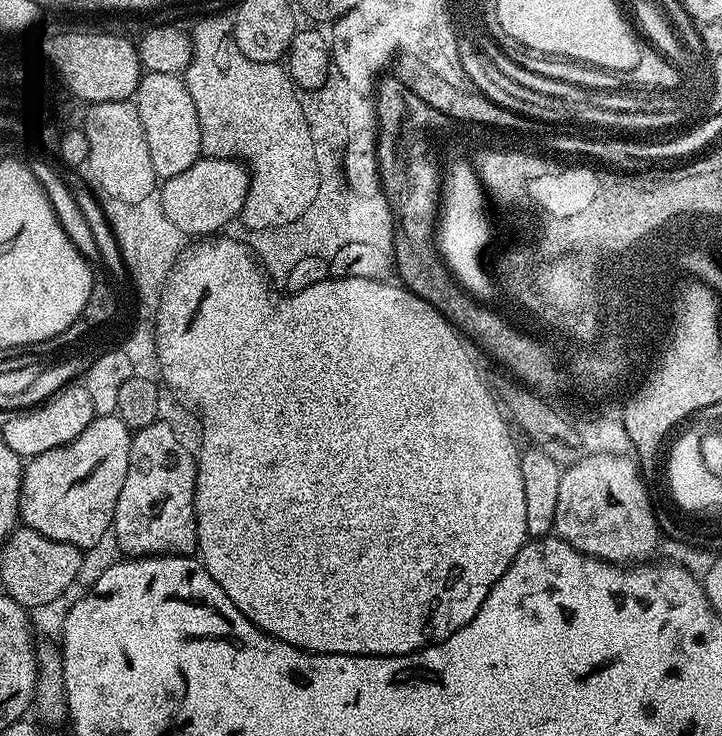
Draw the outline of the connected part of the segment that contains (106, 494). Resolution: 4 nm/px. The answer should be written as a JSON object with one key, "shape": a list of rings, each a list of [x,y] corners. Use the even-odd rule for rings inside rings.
{"shape":[[[116,414],[97,415],[74,442],[29,459],[24,470],[24,485],[20,487],[20,520],[51,540],[66,542],[81,550],[94,547],[103,536],[109,535],[112,527],[118,494],[122,494],[122,482],[126,482],[126,470],[130,466],[132,437],[133,433]]]}

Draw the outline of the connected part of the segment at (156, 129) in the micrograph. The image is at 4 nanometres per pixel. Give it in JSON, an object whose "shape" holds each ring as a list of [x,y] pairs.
{"shape":[[[144,72],[136,88],[134,103],[142,118],[146,146],[150,146],[150,162],[154,162],[154,170],[161,181],[189,169],[200,159],[202,130],[198,110],[194,110],[194,98],[190,98],[190,90],[180,76]]]}

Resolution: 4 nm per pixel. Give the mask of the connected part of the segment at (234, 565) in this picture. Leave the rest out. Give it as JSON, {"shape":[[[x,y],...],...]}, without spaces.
{"shape":[[[228,234],[205,235],[189,244],[175,260],[168,284],[165,286],[164,297],[161,298],[161,308],[157,316],[157,352],[161,359],[163,383],[176,398],[194,412],[204,427],[202,446],[198,453],[196,465],[196,493],[194,506],[196,507],[196,543],[198,545],[198,559],[206,566],[210,578],[222,586],[226,598],[242,610],[251,624],[258,625],[262,631],[273,636],[275,640],[286,642],[295,648],[302,648],[306,652],[333,652],[343,656],[409,656],[412,652],[419,652],[430,644],[440,644],[450,634],[454,634],[462,626],[466,626],[478,614],[482,602],[490,594],[490,590],[510,570],[514,558],[528,543],[530,537],[526,530],[526,490],[522,486],[522,466],[520,465],[521,449],[516,448],[512,441],[513,429],[506,419],[505,409],[498,399],[494,388],[484,381],[476,360],[472,357],[473,349],[466,343],[465,337],[456,331],[454,325],[438,310],[434,310],[422,298],[396,282],[382,280],[367,280],[366,278],[329,278],[318,282],[318,286],[310,286],[301,292],[283,294],[279,296],[272,287],[270,279],[260,261],[254,255],[247,243]]]}

